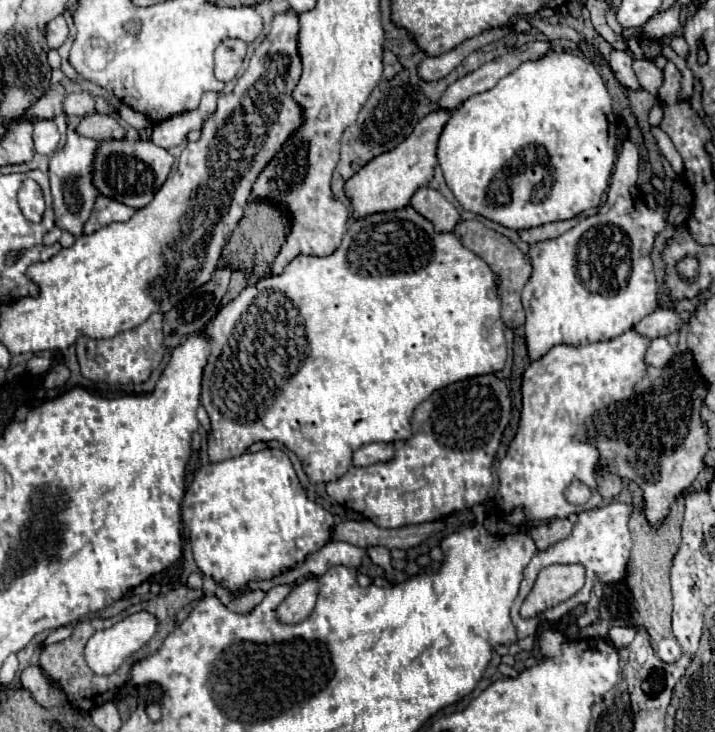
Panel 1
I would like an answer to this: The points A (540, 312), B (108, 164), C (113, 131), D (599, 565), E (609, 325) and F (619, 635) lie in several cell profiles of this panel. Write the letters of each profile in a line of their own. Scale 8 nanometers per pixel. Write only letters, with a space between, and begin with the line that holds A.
A E
B
C
D
F

